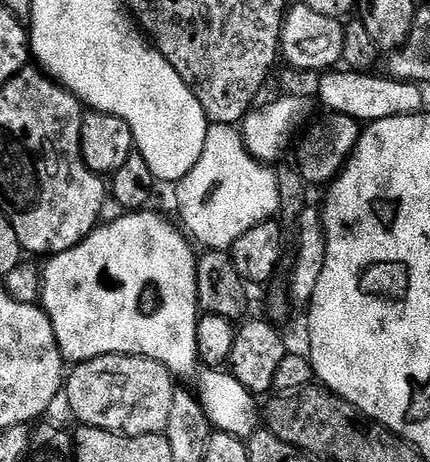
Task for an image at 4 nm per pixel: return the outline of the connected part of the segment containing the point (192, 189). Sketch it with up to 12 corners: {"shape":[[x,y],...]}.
{"shape":[[212,124],[176,188],[187,235],[228,250],[280,212],[277,173]]}

